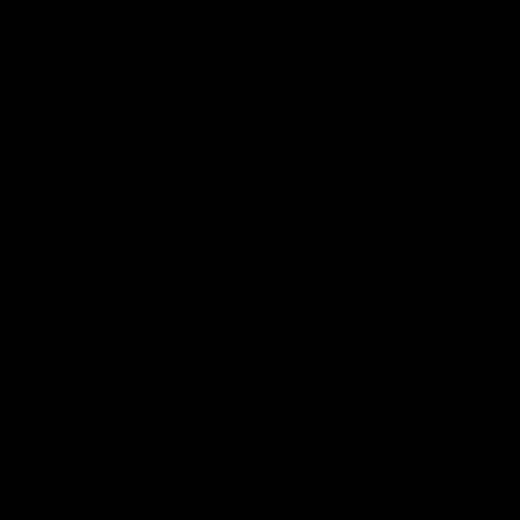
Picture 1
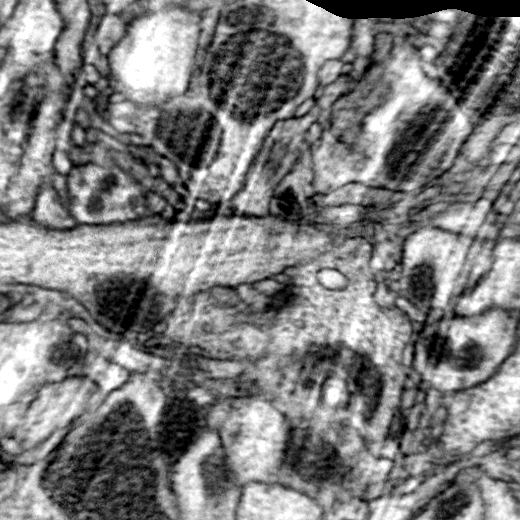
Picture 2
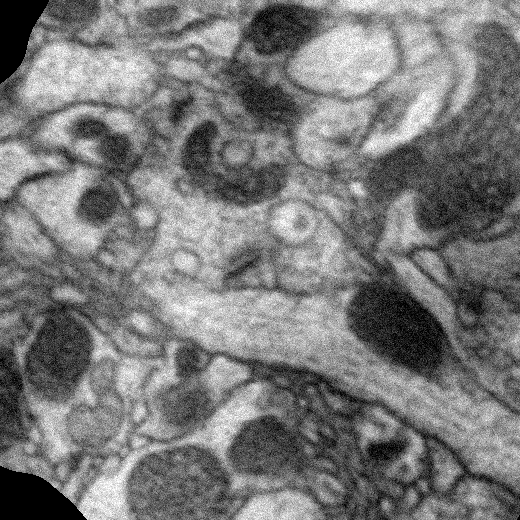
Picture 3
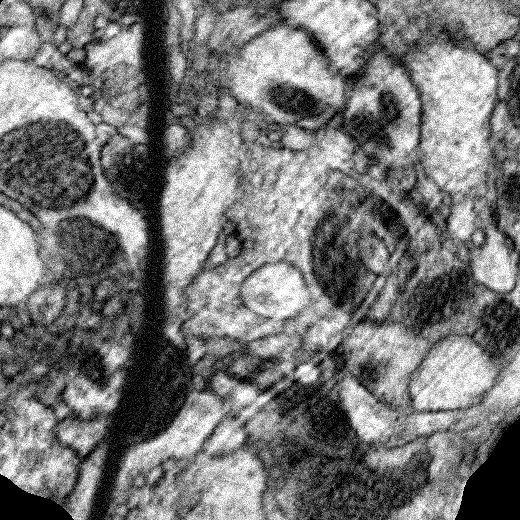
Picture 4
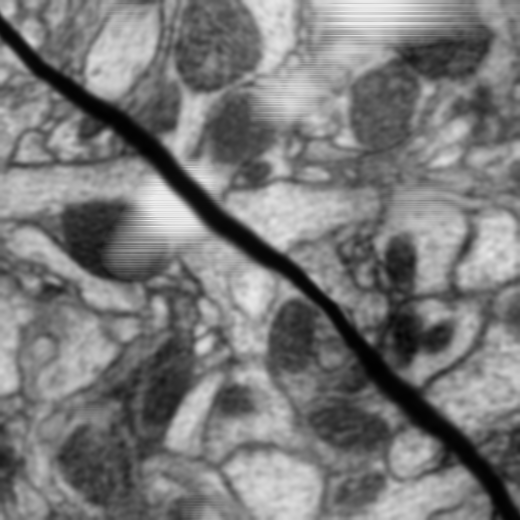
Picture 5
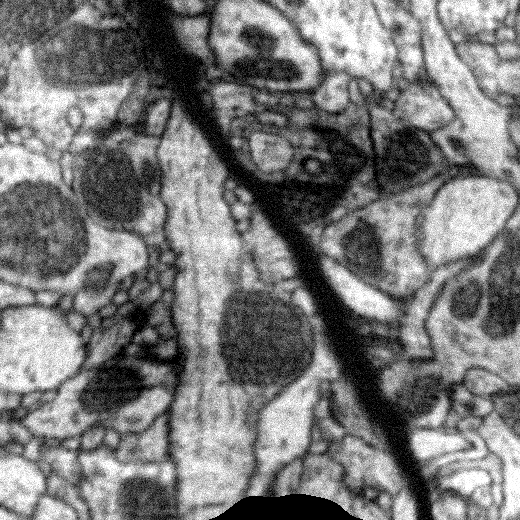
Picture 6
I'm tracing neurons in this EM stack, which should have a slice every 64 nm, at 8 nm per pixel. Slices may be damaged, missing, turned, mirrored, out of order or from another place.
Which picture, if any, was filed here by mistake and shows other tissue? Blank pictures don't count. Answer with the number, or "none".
none

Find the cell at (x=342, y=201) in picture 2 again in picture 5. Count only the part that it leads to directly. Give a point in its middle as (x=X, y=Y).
(x=319, y=150)

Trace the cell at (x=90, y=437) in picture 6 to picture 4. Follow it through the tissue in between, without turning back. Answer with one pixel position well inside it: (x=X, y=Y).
(x=54, y=383)

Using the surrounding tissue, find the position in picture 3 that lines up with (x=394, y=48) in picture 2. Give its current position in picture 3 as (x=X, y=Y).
(x=55, y=463)

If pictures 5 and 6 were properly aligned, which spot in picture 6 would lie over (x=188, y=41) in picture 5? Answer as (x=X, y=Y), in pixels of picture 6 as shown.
(x=44, y=266)

